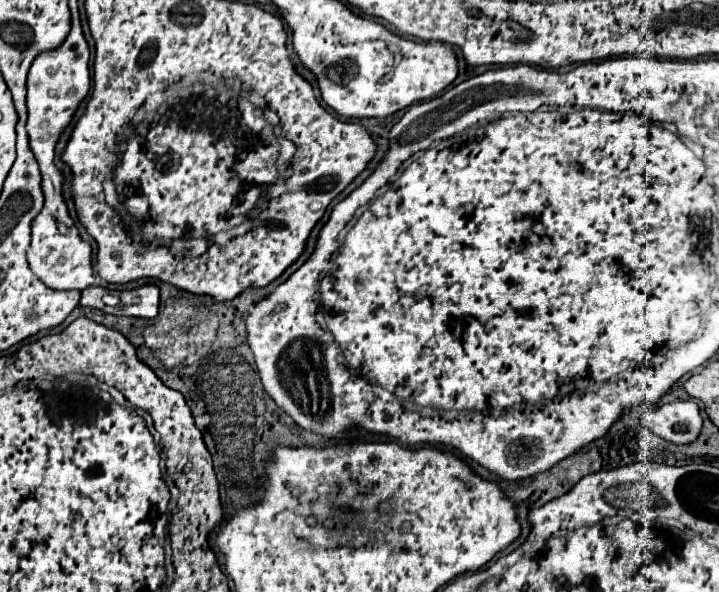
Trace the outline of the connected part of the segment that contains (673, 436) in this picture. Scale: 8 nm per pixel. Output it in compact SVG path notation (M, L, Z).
M673 401L657 407L655 411L647 411L641 417L641 425L665 441L675 445L689 445L699 437L703 417L695 401Z

